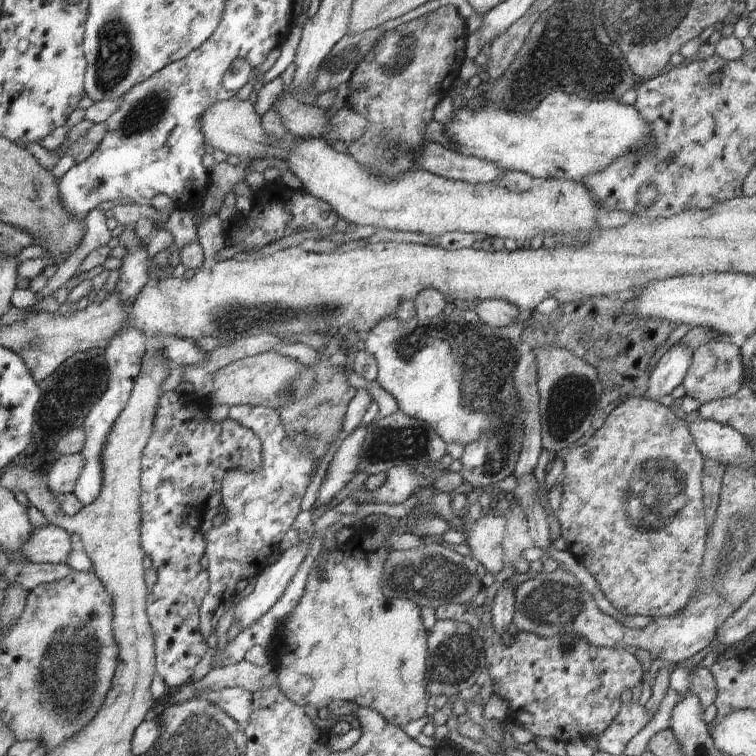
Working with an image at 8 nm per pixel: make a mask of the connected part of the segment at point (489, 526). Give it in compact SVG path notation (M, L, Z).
M468 504L460 512L455 512L464 522L464 530L461 532L466 538L465 544L478 564L482 564L490 574L498 574L504 566L502 539L506 519L489 514L472 520L466 516L466 508Z

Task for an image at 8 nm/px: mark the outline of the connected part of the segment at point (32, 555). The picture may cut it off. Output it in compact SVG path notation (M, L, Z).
M52 523L31 531L19 554L26 555L33 563L67 564L75 544L70 541L70 532Z

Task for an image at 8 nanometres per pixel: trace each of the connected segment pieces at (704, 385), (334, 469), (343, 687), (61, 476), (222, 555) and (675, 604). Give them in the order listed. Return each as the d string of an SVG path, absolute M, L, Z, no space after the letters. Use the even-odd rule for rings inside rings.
M712 340L705 345L699 346L693 352L690 368L682 381L682 386L686 390L686 395L696 399L703 405L736 394L741 387L743 374L744 367L739 347L730 342Z
M367 426L358 427L346 436L334 453L322 479L314 508L311 509L314 516L322 516L336 494L356 476L360 464L360 448L366 435Z
M371 518L367 519L360 525L354 527L353 537L348 542L343 544L338 543L335 550L320 556L320 558L314 561L300 602L295 606L293 611L290 611L285 616L284 620L286 619L286 622L284 623L284 629L277 630L269 648L271 662L275 666L278 687L286 695L286 698L289 698L297 705L301 707L310 705L320 709L327 706L330 701L348 701L357 704L358 707L365 706L366 708L371 708L373 711L379 712L386 719L386 722L400 728L426 715L426 706L428 706L428 700L431 697L426 691L428 684L426 682L426 636L428 631L422 625L420 607L415 605L411 599L388 599L381 591L383 564L387 554L392 550L389 548L387 542L391 534L400 535L402 533L396 533L387 525L376 525ZM320 571L324 572L322 579L319 577Z
M81 453L61 456L44 469L48 475L48 486L54 496L72 493L85 465Z
M238 405L231 406L228 415L233 421L239 422L242 426L249 428L260 439L262 445L263 469L260 472L245 472L240 469L226 471L222 479L221 489L222 503L228 509L225 521L218 527L204 534L205 554L208 556L209 564L209 589L199 608L200 630L203 636L208 637L217 627L219 618L234 606L232 600L236 593L236 584L241 579L247 580L251 576L258 576L265 568L268 558L280 550L280 542L290 530L292 522L300 510L300 502L310 483L310 477L316 472L318 462L310 452L304 452L304 446L308 444L309 438L305 433L294 438L288 438L283 424L276 413L276 410L262 406Z
M628 397L607 415L604 424L595 430L593 435L577 447L570 447L562 454L564 469L559 479L561 483L561 501L557 510L557 518L561 528L561 536L568 544L570 556L576 556L582 571L588 572L601 588L604 596L623 615L644 615L656 617L672 616L679 613L689 603L693 594L698 591L699 568L705 553L707 537L706 520L702 492L702 469L705 459L695 445L695 438L690 434L684 419L676 417L670 409L648 397Z

